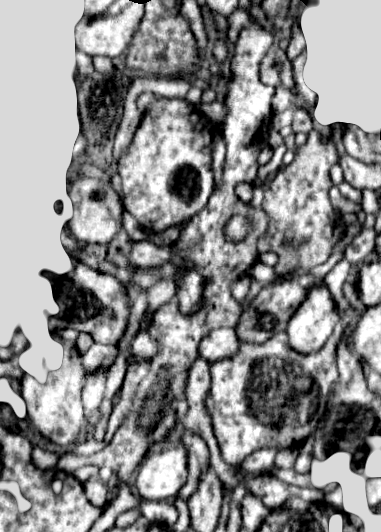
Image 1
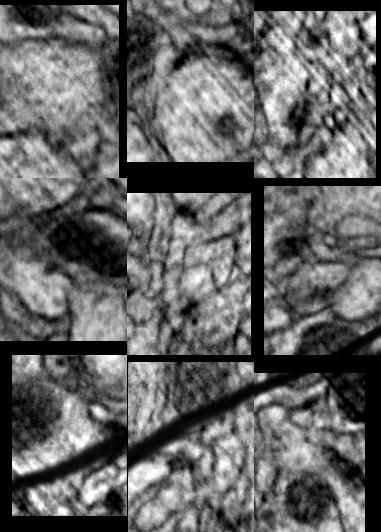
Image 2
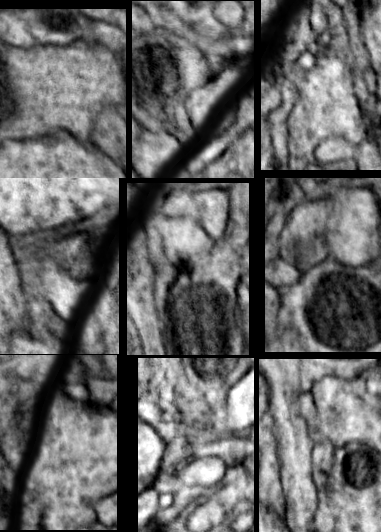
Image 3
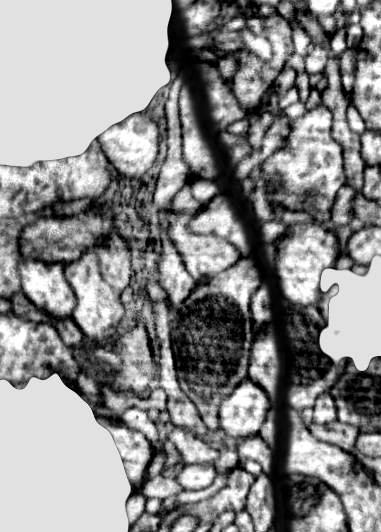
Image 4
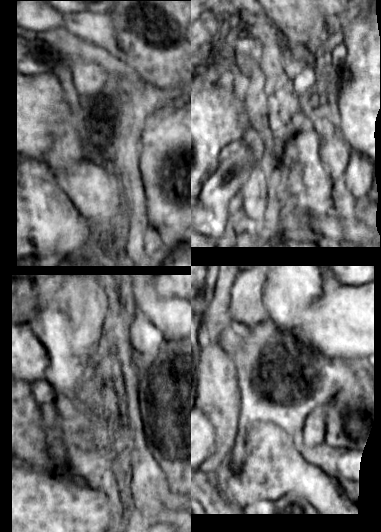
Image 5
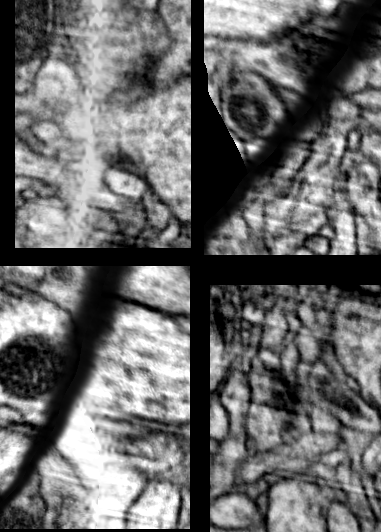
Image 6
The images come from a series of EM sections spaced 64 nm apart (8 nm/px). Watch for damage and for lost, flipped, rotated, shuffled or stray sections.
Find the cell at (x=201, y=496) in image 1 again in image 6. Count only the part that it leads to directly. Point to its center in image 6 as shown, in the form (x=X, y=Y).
(x=360, y=189)

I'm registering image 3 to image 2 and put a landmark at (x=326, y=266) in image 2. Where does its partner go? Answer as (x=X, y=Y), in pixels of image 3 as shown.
(x=318, y=205)

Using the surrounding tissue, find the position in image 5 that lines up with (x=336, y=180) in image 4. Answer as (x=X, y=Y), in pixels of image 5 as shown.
(x=326, y=201)

